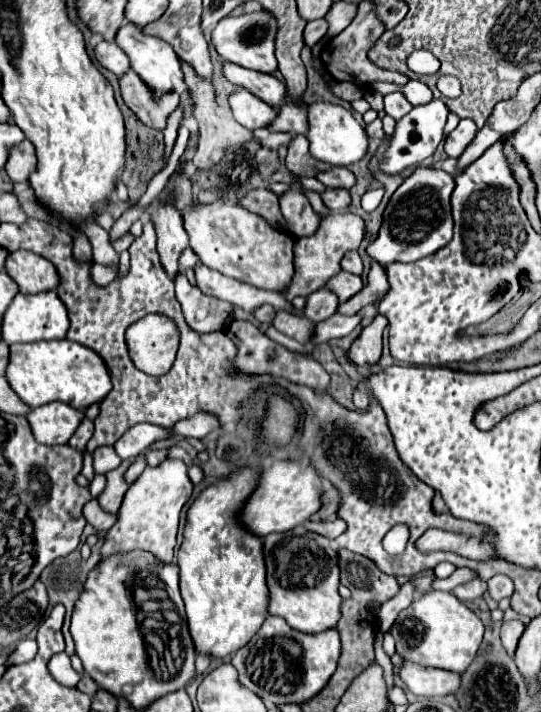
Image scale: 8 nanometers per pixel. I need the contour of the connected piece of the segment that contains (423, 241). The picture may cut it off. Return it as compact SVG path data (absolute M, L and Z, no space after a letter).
M417 168L391 196L385 212L383 224L373 244L367 246L367 254L387 266L391 262L415 262L425 258L439 248L443 248L453 236L453 218L451 218L451 192L453 176L443 170Z

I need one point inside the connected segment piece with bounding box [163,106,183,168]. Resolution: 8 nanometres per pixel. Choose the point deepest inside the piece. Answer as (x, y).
(170, 133)

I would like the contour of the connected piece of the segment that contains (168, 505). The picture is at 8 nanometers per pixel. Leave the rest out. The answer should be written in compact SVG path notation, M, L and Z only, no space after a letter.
M165 460L159 466L147 466L143 474L125 492L123 504L119 508L119 520L109 530L101 556L111 556L117 552L145 550L153 552L161 562L173 560L173 548L177 542L179 516L183 506L193 494L193 482L187 476L187 466L181 460Z

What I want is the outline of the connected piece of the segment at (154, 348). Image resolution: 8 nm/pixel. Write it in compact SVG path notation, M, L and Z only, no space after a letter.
M149 314L127 330L131 360L139 370L151 376L163 376L175 360L179 334L173 322L159 314Z

